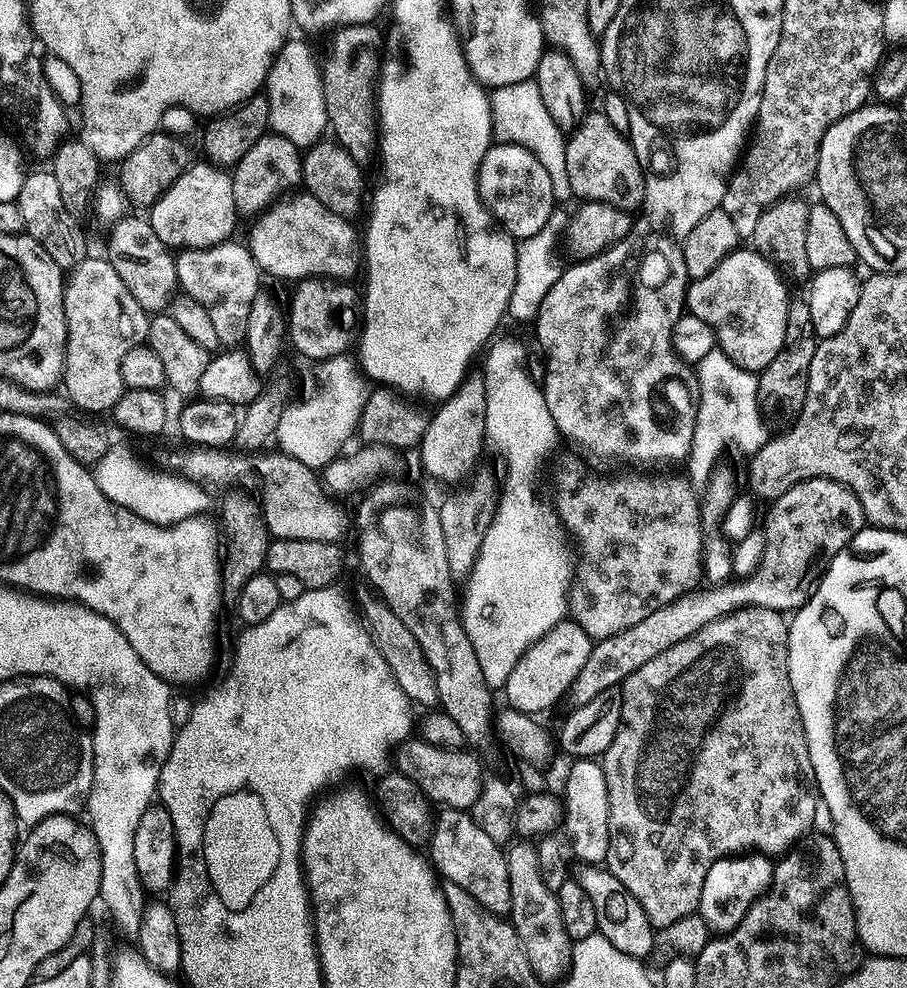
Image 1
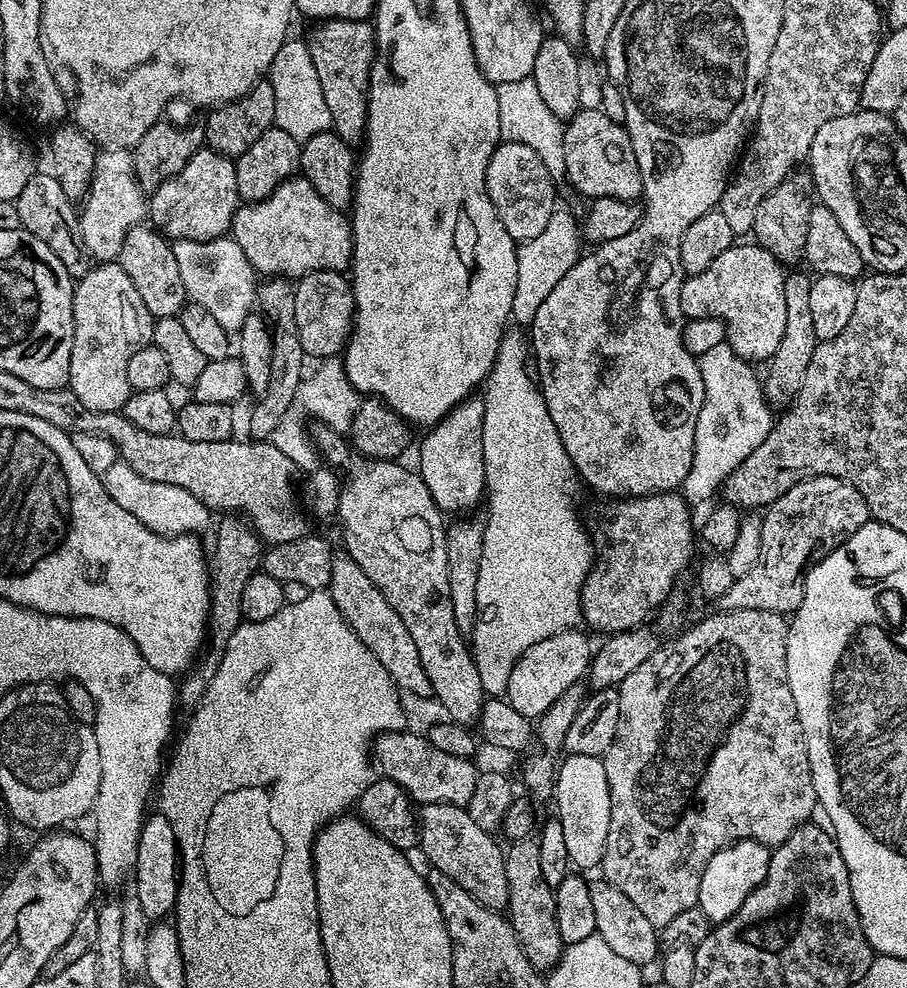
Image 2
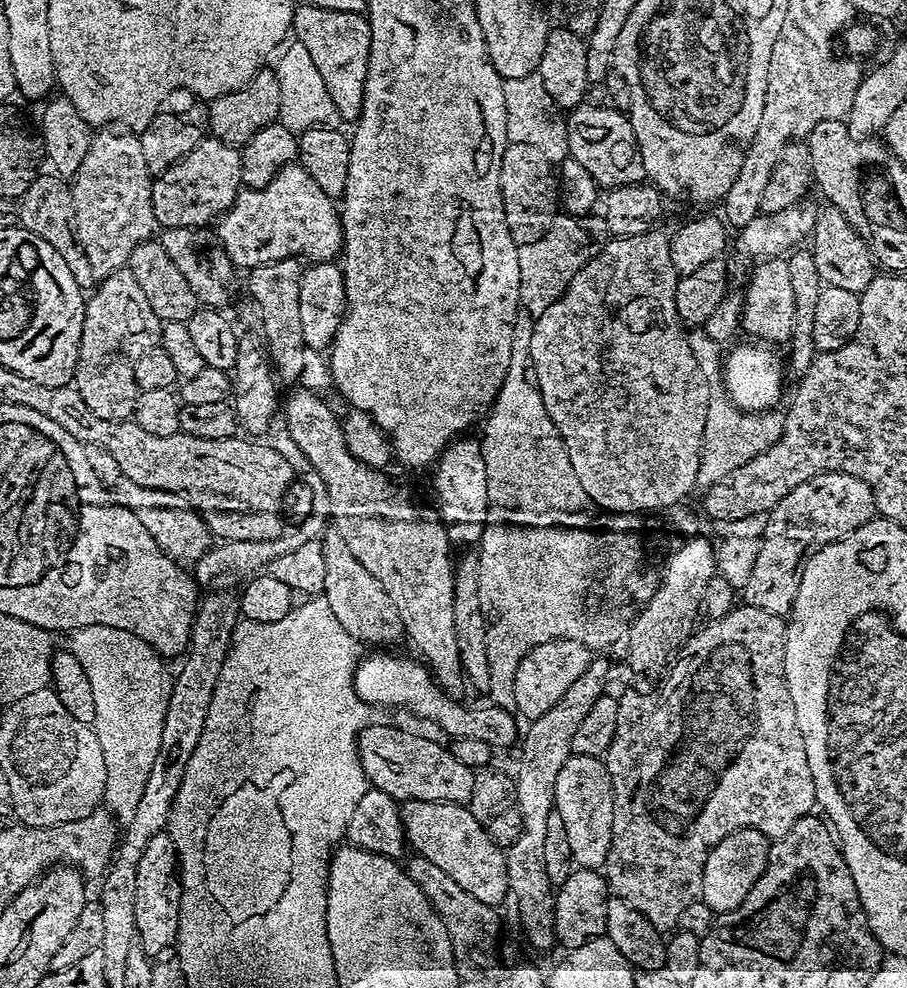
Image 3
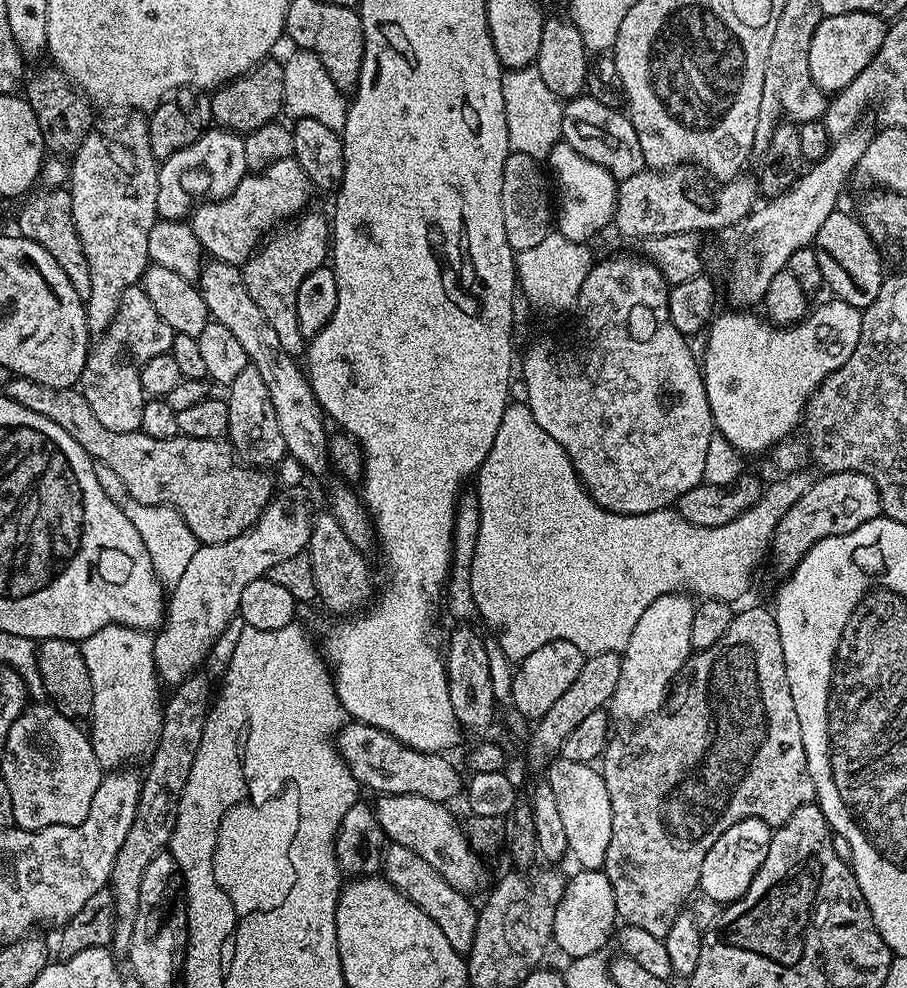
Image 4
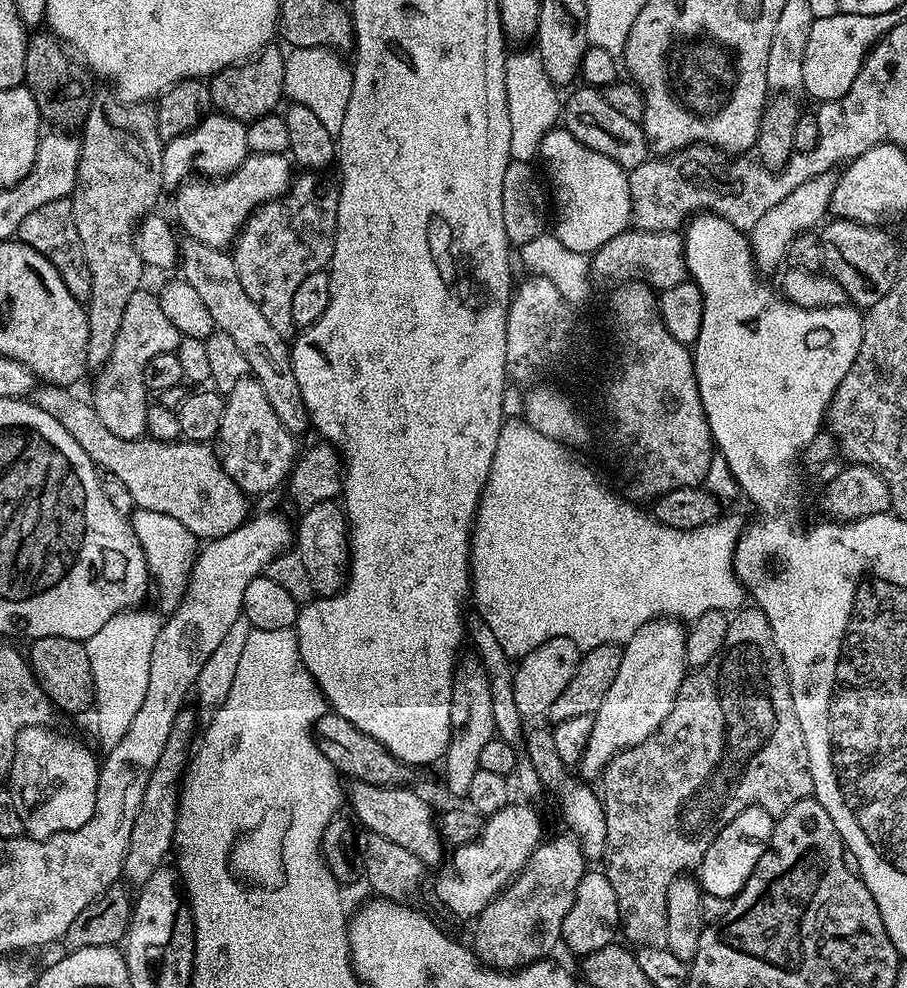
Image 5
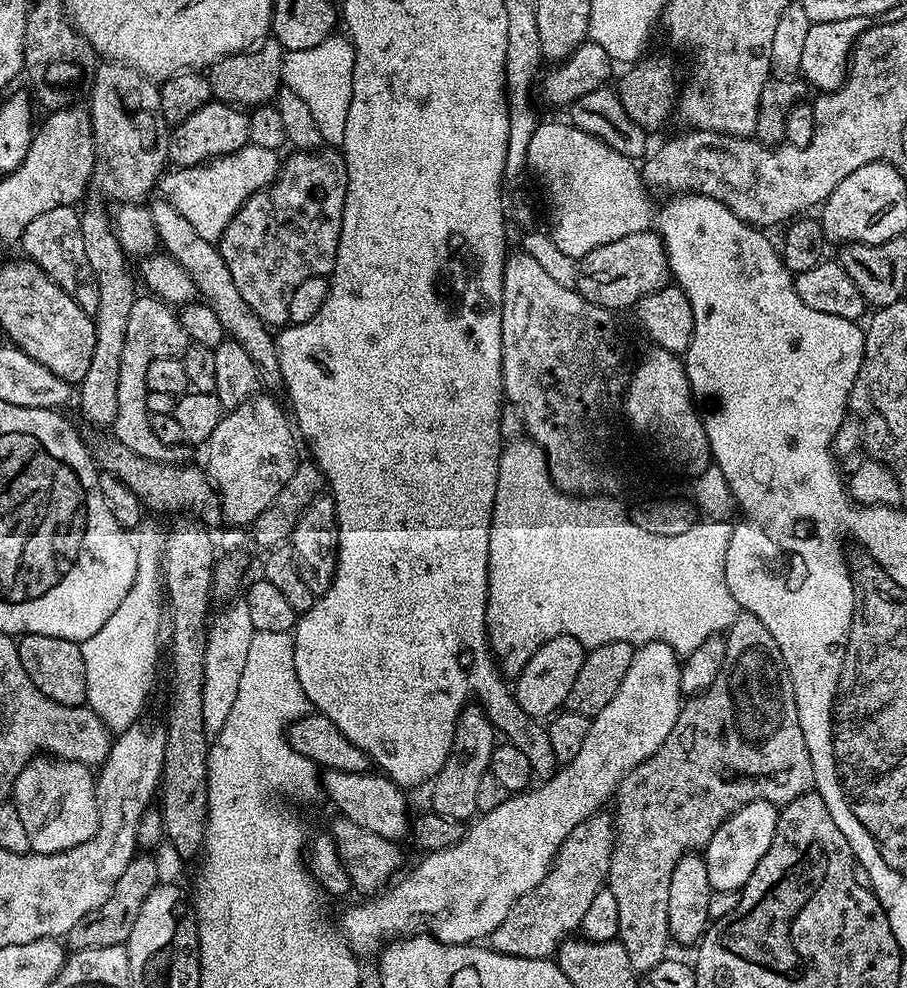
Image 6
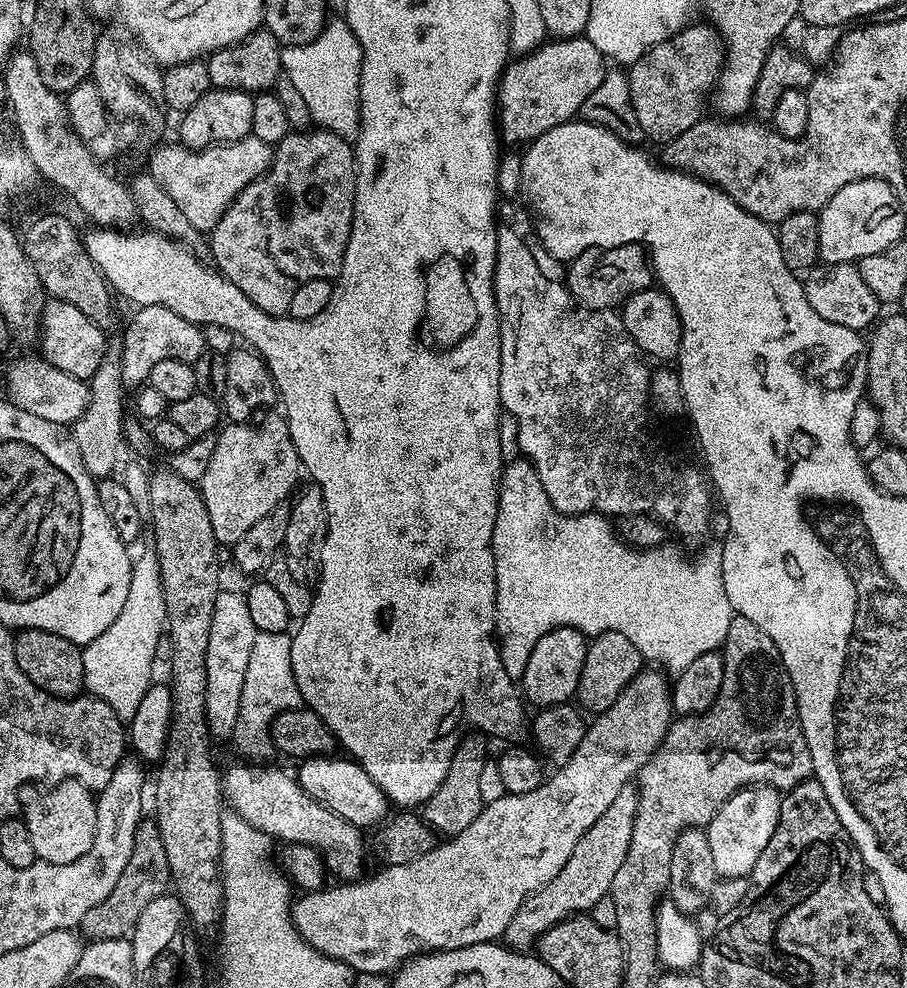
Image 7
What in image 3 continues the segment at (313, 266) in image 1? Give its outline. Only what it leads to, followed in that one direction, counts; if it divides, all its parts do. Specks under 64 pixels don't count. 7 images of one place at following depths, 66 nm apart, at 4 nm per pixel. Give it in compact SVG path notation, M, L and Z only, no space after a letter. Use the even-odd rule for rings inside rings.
M298 162L286 165L266 186L244 188L237 192L234 203L215 221L215 228L215 239L220 247L226 250L232 267L236 270L251 270L259 264L289 258L303 258L313 264L326 264L335 261L341 255L344 246L344 228L340 224L337 201L328 197Z

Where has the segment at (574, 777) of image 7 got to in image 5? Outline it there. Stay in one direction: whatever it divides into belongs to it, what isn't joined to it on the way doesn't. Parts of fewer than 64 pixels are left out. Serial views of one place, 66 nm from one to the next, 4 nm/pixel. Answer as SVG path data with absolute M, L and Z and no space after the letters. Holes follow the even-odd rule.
M657 618L648 624L643 624L628 639L628 643L623 645L622 663L618 666L618 675L614 678L614 686L610 686L606 698L602 698L602 706L598 706L596 715L592 717L594 730L591 731L590 742L578 765L578 771L588 779L585 781L599 781L603 777L604 769L617 754L646 742L660 729L662 722L666 722L670 710L674 710L676 695L680 693L686 675L685 635L685 629L677 621L671 618ZM509 802L484 821L480 836L451 853L452 868L441 867L436 880L436 900L460 920L476 918L523 872L533 852L540 847L544 828L535 807Z

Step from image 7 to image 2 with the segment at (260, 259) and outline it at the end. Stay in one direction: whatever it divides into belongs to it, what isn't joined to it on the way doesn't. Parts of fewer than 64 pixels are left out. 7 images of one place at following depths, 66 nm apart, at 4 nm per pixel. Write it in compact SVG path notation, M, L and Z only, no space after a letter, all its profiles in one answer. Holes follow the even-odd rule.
M274 276L265 279L258 288L258 308L266 317L272 333L272 357L270 358L270 386L259 397L252 408L252 417L248 420L247 435L253 441L267 441L274 434L274 428L281 421L294 402L298 390L304 351L302 342L298 342L298 328L294 326L294 284L291 279Z

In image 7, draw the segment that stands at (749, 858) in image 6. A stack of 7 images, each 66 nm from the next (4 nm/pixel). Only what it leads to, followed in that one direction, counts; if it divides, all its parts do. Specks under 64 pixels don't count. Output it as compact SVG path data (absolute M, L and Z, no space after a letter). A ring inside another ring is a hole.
M767 784L741 788L714 814L706 826L710 851L714 858L714 870L720 878L751 877L754 862L766 850L766 842L778 826L781 793Z

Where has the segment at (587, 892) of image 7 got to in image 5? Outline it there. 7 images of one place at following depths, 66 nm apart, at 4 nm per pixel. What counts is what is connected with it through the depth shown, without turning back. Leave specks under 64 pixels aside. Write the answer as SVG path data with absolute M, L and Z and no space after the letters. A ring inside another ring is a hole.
M565 834L556 836L553 840L545 839L533 852L523 872L475 919L476 929L472 932L470 947L481 965L497 970L515 970L525 968L535 960L551 957L556 944L558 948L561 943L562 922L566 922L566 914L570 914L570 906L574 906L574 898L585 871L586 857L575 836Z

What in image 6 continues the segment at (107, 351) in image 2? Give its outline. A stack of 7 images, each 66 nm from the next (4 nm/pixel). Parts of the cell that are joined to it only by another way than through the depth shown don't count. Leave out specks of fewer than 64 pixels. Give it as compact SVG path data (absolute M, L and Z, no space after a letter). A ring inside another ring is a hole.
M151 294L137 295L130 310L130 323L126 325L126 346L122 346L122 364L118 370L117 410L110 432L115 440L126 446L126 450L134 450L134 454L147 460L157 459L158 445L148 421L146 369L150 367L150 362L154 362L154 358L183 357L189 343L189 336L180 323L179 315L169 305Z

